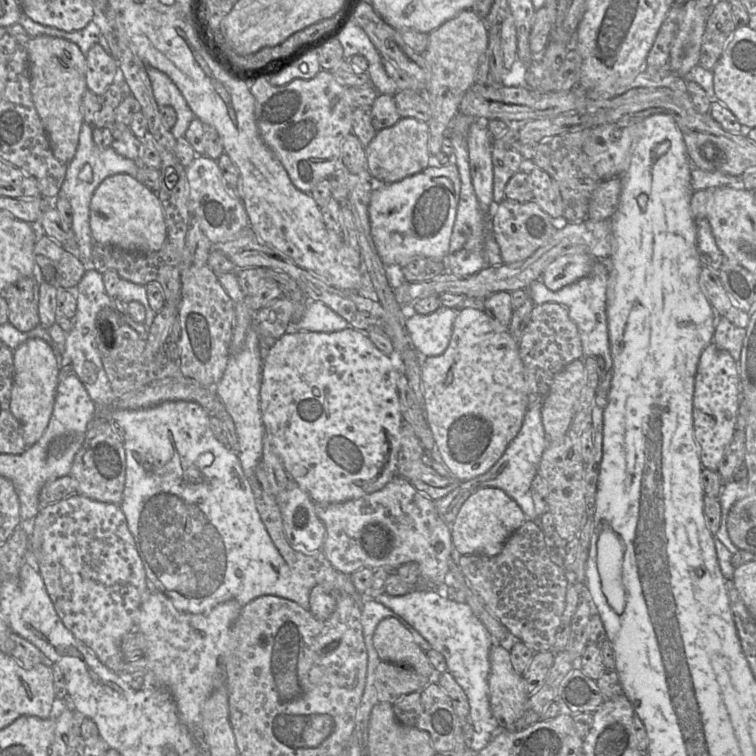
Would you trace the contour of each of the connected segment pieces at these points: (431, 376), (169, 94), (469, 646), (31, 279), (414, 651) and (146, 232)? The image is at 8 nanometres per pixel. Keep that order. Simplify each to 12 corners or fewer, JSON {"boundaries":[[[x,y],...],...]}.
{"boundaries":[[[479,308],[424,357],[425,415],[460,482],[519,433],[519,343]],[[146,72],[158,107],[171,106],[174,138],[184,137],[195,118],[185,98],[165,73]],[[436,589],[375,598],[445,658],[464,690],[471,749],[499,724],[489,700],[494,639]],[[26,276],[2,293],[21,332],[40,324],[39,288]],[[382,619],[373,644],[382,661],[434,680],[437,673],[413,635]],[[111,175],[90,203],[94,242],[155,252],[167,241],[157,193]]]}

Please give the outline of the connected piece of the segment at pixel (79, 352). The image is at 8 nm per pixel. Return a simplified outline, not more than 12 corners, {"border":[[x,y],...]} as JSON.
{"border":[[86,270],[66,354],[98,409],[115,397],[96,343],[96,317],[115,309],[103,274]]}

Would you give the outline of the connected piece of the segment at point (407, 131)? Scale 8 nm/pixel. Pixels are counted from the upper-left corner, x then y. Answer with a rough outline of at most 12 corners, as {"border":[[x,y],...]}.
{"border":[[401,118],[366,147],[367,170],[391,184],[429,166],[429,126]]}

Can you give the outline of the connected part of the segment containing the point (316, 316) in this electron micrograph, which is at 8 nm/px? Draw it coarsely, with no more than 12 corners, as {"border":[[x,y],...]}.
{"border":[[319,301],[286,333],[336,332],[350,324]]}

